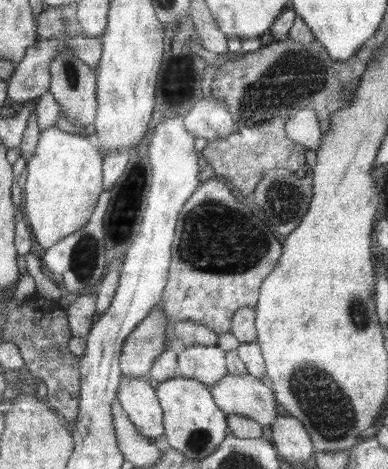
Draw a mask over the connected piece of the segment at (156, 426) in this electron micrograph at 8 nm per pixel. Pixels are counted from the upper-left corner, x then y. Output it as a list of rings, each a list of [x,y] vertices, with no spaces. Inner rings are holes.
[[[125,376],[118,399],[141,433],[155,442],[165,436],[165,409],[149,380]]]

